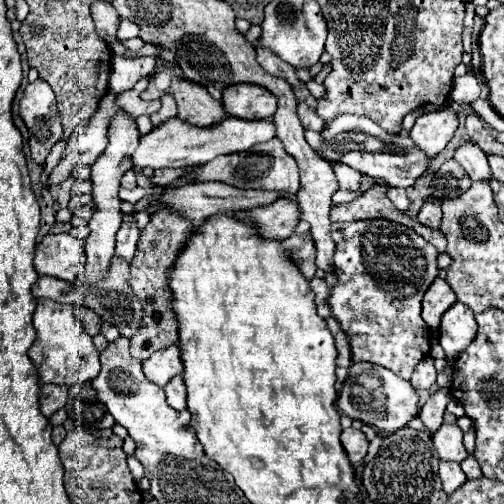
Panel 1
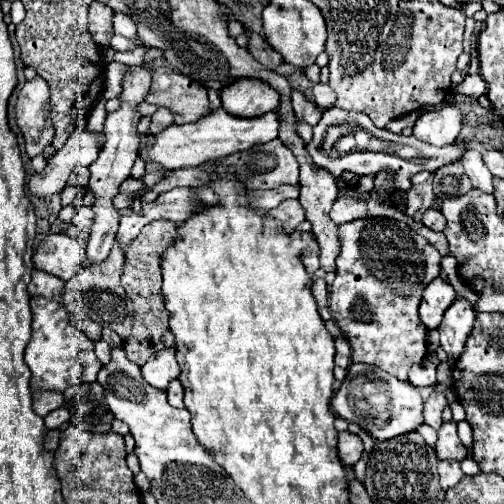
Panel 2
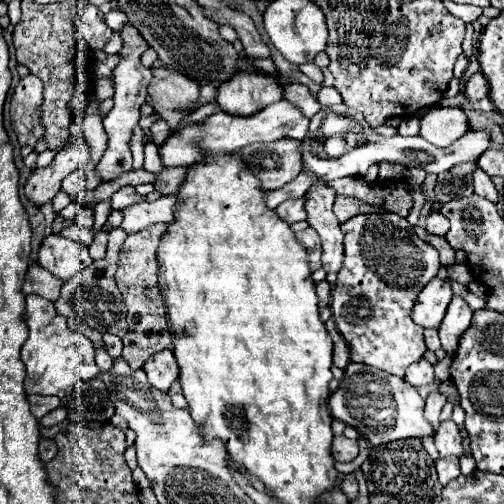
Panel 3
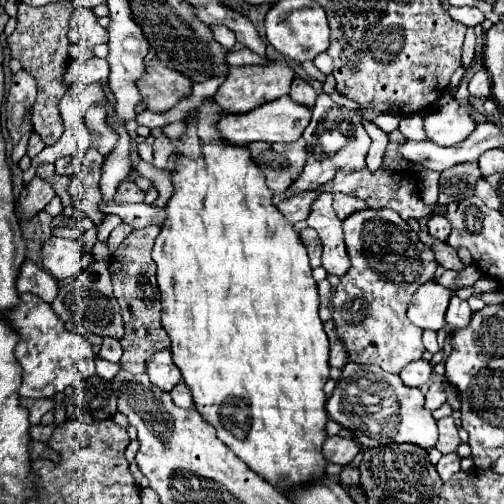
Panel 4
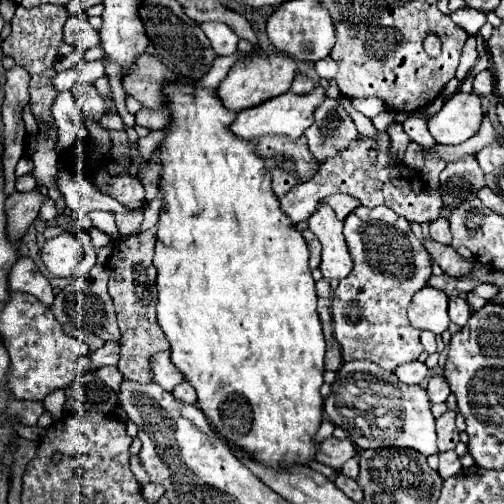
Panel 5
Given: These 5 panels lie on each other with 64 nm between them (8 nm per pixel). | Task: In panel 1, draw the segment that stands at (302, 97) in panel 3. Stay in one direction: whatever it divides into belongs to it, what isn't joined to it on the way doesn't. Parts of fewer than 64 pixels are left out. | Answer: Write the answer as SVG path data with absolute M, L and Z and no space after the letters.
M300 104L298 106L298 116L300 116L300 122L302 122L302 126L306 128L306 130L314 130L314 132L322 132L322 128L324 128L324 122L316 116L316 112L312 110L312 108L308 108L306 104Z

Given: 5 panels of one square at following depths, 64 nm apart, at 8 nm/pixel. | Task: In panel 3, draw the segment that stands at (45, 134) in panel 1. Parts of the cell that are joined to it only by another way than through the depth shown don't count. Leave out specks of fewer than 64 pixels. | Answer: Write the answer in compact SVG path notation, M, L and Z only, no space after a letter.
M30 74L18 82L12 94L12 126L16 128L18 142L22 144L22 156L28 156L36 142L44 138L44 124L40 106L44 102L44 84L38 80L38 76Z

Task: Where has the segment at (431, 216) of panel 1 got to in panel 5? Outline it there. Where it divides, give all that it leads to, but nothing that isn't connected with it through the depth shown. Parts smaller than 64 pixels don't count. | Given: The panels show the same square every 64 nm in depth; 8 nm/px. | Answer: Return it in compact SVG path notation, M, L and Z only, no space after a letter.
M438 218L430 222L430 238L440 244L450 244L452 236L450 236L450 224L446 218Z

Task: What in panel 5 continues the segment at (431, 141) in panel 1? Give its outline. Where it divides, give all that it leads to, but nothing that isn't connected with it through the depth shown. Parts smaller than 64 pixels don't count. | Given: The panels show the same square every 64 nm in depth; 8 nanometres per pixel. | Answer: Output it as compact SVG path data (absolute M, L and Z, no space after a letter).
M456 92L436 116L428 118L428 130L438 144L462 144L478 132L482 118L484 112L476 94Z

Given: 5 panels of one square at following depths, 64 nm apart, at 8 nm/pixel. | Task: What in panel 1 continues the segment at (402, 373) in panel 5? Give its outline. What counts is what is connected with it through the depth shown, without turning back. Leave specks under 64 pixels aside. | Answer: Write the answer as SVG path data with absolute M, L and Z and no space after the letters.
M426 356L416 366L416 370L412 372L410 384L412 384L414 390L428 390L436 384L436 368L434 368L434 358L432 356Z

